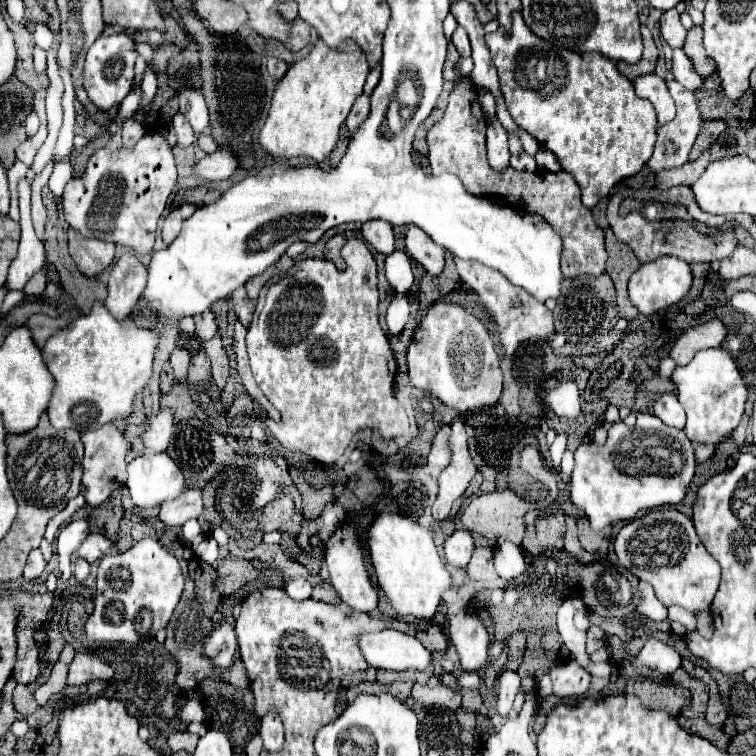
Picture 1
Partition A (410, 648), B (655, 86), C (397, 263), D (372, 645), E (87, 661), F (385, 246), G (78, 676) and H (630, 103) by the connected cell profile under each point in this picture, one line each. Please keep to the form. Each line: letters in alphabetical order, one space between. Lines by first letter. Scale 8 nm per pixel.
A D
B
C
E G
F
H

